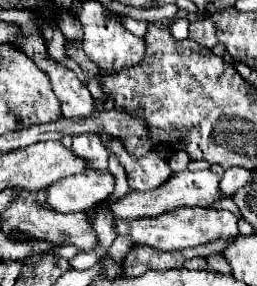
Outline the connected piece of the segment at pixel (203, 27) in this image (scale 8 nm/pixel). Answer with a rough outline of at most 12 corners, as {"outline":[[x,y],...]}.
{"outline":[[210,19],[190,23],[188,37],[212,49],[218,43]]}

